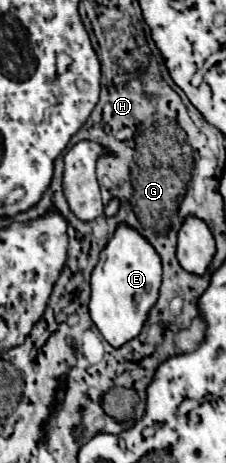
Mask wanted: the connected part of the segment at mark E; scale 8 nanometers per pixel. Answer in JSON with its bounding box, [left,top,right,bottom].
[90,225,162,349]

